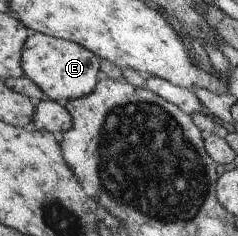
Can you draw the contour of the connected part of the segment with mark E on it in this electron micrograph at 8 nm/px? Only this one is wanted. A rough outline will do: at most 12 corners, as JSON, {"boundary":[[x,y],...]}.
{"boundary":[[36,33],[24,75],[48,99],[91,95],[99,58],[74,41]]}

